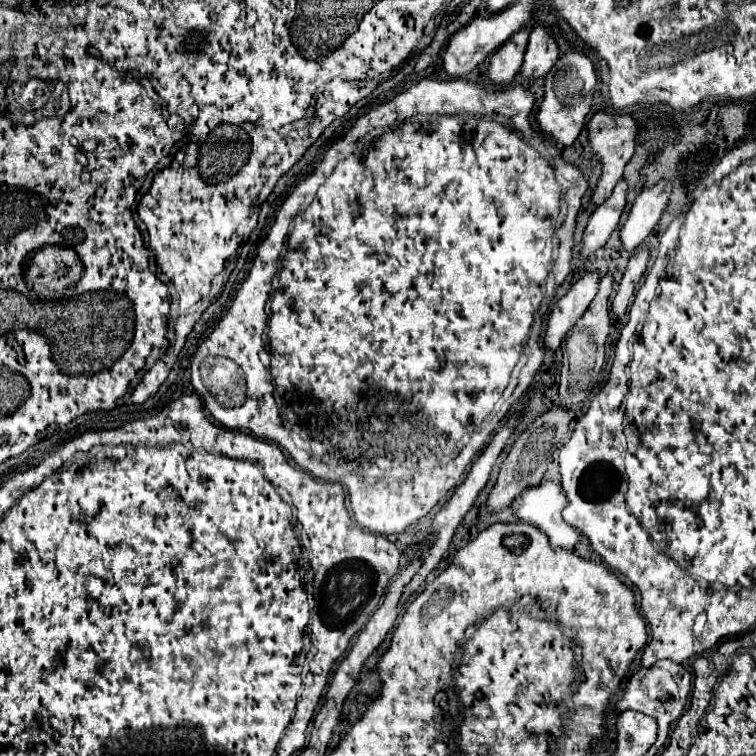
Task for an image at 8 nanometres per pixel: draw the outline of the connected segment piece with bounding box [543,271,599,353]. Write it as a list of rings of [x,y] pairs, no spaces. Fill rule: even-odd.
[[[585,273],[565,297],[561,297],[553,311],[549,313],[547,327],[545,327],[545,337],[543,345],[547,353],[555,353],[567,335],[567,331],[577,323],[577,319],[587,311],[589,303],[593,301],[597,293],[597,283],[599,283],[599,273]]]

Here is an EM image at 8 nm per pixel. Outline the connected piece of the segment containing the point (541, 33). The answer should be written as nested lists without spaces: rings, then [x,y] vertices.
[[[535,27],[529,35],[527,51],[519,73],[523,77],[543,77],[557,63],[557,59],[559,59],[559,49],[553,35],[543,27]]]

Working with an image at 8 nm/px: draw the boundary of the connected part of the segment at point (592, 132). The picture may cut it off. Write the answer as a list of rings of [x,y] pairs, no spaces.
[[[595,113],[589,123],[587,123],[587,133],[589,133],[589,145],[593,149],[595,155],[601,157],[603,163],[603,171],[601,171],[601,179],[597,183],[597,187],[593,189],[591,201],[593,205],[601,205],[613,191],[613,187],[617,185],[617,181],[623,177],[623,167],[629,163],[629,159],[635,153],[635,133],[637,133],[637,125],[633,121],[633,117],[629,115],[605,115],[605,113]]]

